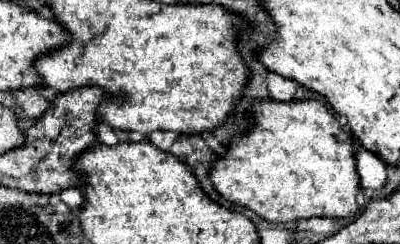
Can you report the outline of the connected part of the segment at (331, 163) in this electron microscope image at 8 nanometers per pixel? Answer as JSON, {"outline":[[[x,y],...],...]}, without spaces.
{"outline":[[[257,99],[249,107],[249,129],[235,133],[225,145],[225,151],[213,161],[209,179],[219,195],[227,201],[255,211],[269,223],[285,225],[299,217],[351,217],[357,213],[359,175],[353,163],[351,135],[317,99]]]}

